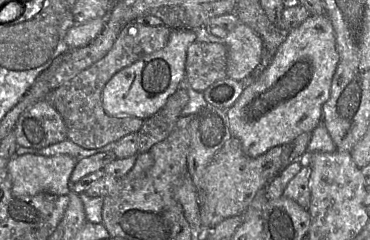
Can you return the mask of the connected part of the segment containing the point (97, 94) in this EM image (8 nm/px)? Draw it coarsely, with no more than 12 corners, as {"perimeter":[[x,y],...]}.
{"perimeter":[[136,20],[103,58],[51,91],[68,139],[85,149],[139,132],[111,116],[102,91],[116,72],[164,48],[165,24]]}

